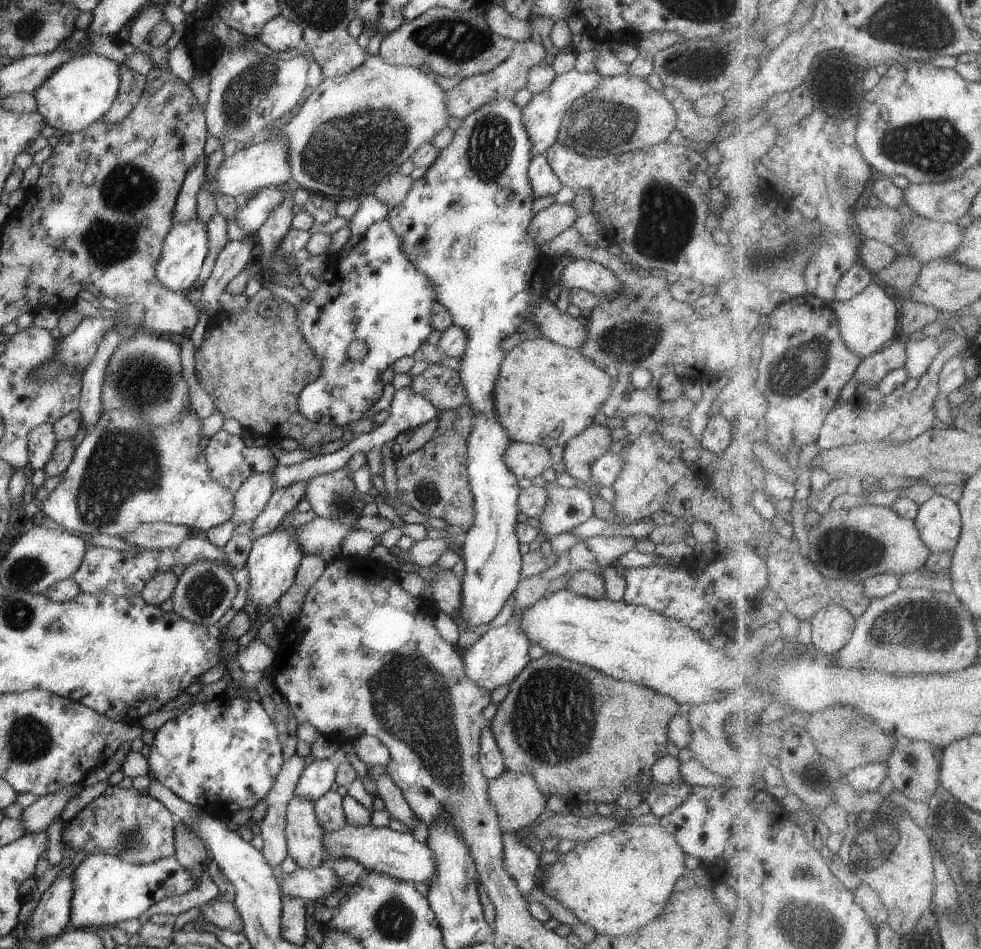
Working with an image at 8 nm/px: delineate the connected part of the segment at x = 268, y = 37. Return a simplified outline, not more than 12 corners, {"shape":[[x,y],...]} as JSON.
{"shape":[[278,16],[256,38],[279,53],[305,48],[302,26]]}

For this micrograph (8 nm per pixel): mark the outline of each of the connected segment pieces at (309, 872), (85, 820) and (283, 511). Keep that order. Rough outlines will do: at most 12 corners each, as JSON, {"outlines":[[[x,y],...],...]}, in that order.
{"outlines":[[[329,861],[318,868],[282,872],[281,898],[314,904],[340,888]],[[109,786],[63,828],[64,858],[175,856],[156,798]],[[308,482],[276,488],[254,520],[255,539],[270,534],[304,499]]]}

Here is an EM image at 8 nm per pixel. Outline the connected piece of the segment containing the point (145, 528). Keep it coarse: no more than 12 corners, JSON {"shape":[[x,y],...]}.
{"shape":[[171,523],[142,524],[121,540],[140,549],[180,546],[190,528]]}

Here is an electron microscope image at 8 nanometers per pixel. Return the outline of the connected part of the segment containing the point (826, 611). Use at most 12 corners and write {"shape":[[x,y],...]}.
{"shape":[[842,605],[822,607],[811,622],[812,648],[841,653],[857,630]]}

